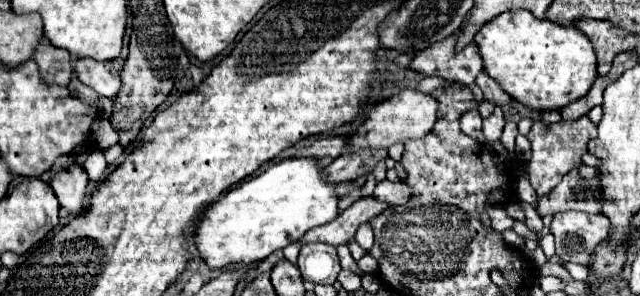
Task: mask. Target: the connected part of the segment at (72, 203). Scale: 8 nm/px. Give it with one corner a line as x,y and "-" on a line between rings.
74,163
66,171
58,173
52,179
50,187
56,191
60,207
64,207
68,213
78,215
88,207
88,195
86,195
88,175
78,163

